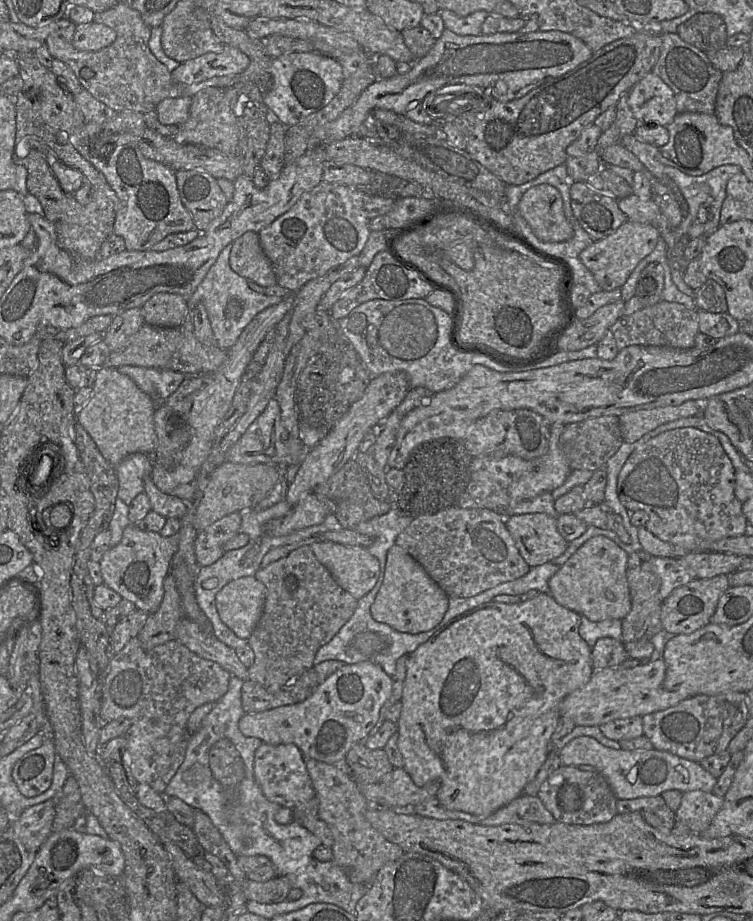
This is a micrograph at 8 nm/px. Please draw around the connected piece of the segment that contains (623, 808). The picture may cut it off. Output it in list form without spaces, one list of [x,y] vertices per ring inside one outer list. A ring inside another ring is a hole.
[[[661,795],[618,799],[616,808],[619,814],[640,813],[650,826],[661,831],[671,831],[674,826],[675,813],[667,806]]]

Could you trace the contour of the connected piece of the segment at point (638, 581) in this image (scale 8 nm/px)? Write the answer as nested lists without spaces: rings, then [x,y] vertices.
[[[635,552],[629,554],[626,576],[630,590],[632,607],[622,621],[622,643],[624,645],[636,644],[637,642],[649,641],[662,629],[660,619],[662,600],[660,598],[660,578],[652,572],[642,569],[645,553]]]

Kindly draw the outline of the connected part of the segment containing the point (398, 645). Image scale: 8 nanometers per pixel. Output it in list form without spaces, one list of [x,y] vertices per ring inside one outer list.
[[[379,571],[374,588],[365,596],[358,599],[357,607],[352,617],[343,625],[330,642],[319,648],[314,658],[314,665],[326,660],[338,660],[343,662],[344,665],[370,661],[381,666],[383,671],[391,678],[395,674],[397,660],[404,655],[411,654],[433,636],[438,628],[418,634],[409,634],[399,632],[389,625],[377,622],[372,618],[370,608],[381,587],[383,576]]]

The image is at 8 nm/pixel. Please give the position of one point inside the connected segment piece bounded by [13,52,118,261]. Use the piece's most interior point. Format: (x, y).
(47, 115)

